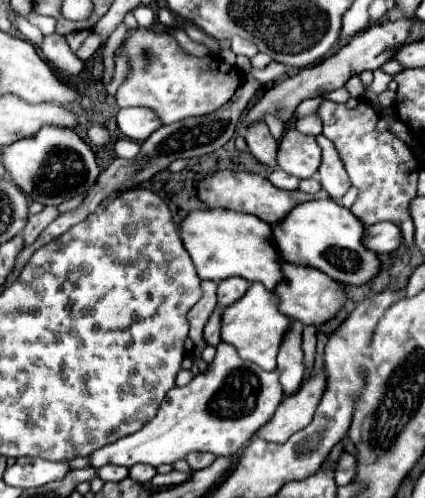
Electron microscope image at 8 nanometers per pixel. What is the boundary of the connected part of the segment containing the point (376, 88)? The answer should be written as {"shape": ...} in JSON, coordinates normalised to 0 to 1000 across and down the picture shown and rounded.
{"shape":[[[878,143],[878,151],[882,151],[882,163],[878,163],[878,171],[873,171],[873,183],[892,191],[896,183],[911,179],[911,171],[915,171],[915,163],[920,163],[925,155],[911,151],[906,143]]]}

